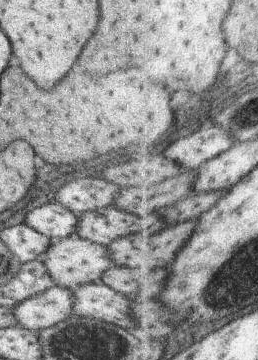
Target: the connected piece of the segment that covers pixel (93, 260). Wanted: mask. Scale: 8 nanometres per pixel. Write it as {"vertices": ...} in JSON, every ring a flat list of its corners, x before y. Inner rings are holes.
{"vertices":[[76,234,53,240,43,254,42,260,56,284,72,291,80,286,99,282,105,270,115,266,110,257,110,250,106,246,85,240]]}

